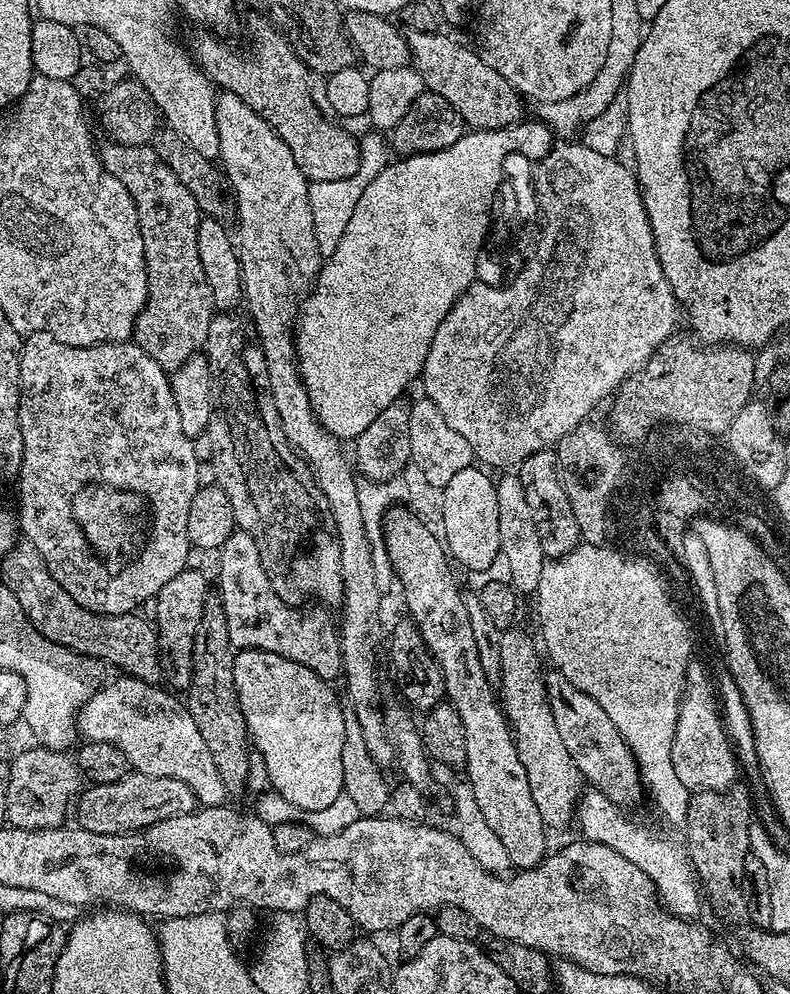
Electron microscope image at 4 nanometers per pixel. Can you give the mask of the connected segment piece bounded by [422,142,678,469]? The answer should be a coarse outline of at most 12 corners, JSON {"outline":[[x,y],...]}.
{"outline":[[582,142],[550,252],[442,318],[423,395],[481,465],[588,415],[678,305],[635,171]]}

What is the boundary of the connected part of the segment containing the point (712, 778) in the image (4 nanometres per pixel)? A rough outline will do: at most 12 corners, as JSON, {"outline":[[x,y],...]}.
{"outline":[[709,669],[684,675],[672,761],[692,792],[737,783]]}

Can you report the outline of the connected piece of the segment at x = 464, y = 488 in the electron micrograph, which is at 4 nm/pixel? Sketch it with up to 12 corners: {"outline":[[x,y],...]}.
{"outline":[[458,470],[442,489],[442,540],[464,570],[500,553],[496,480]]}

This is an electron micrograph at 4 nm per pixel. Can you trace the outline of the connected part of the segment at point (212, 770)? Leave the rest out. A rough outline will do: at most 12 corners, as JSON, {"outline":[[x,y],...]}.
{"outline":[[127,674],[78,713],[85,741],[137,772],[226,789],[179,695]]}

